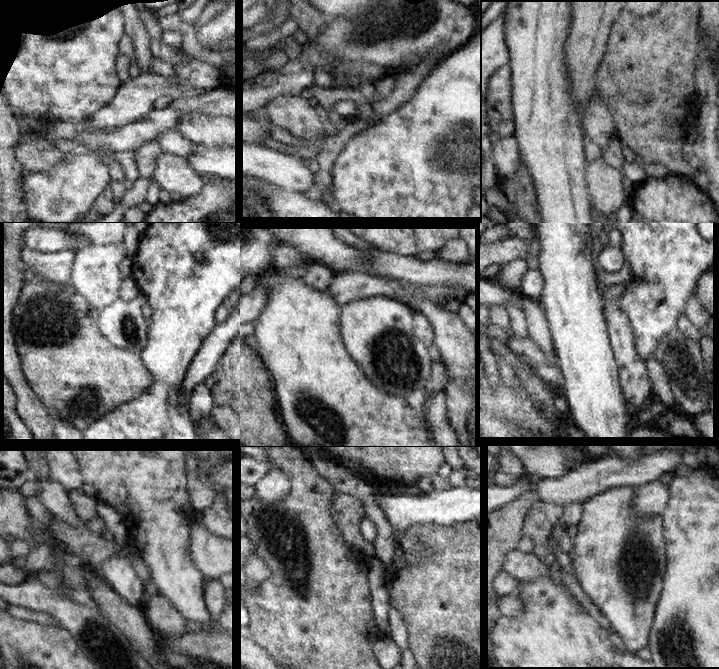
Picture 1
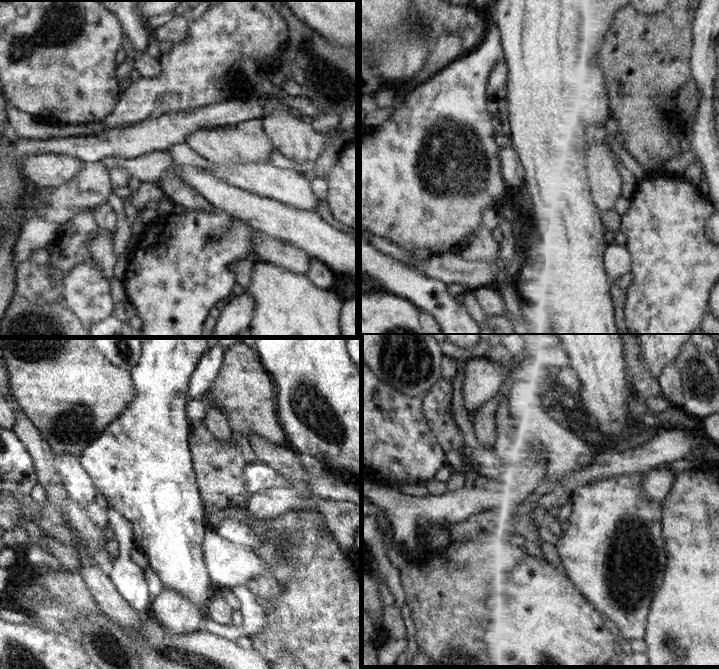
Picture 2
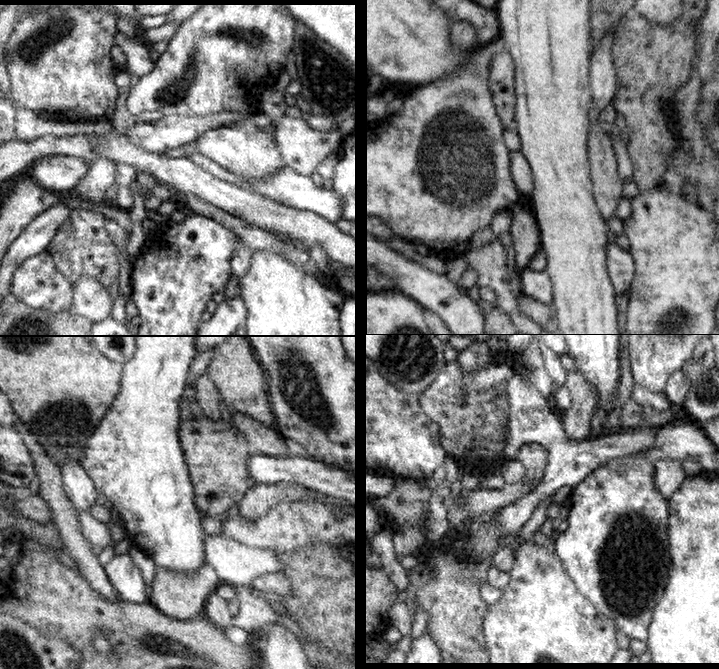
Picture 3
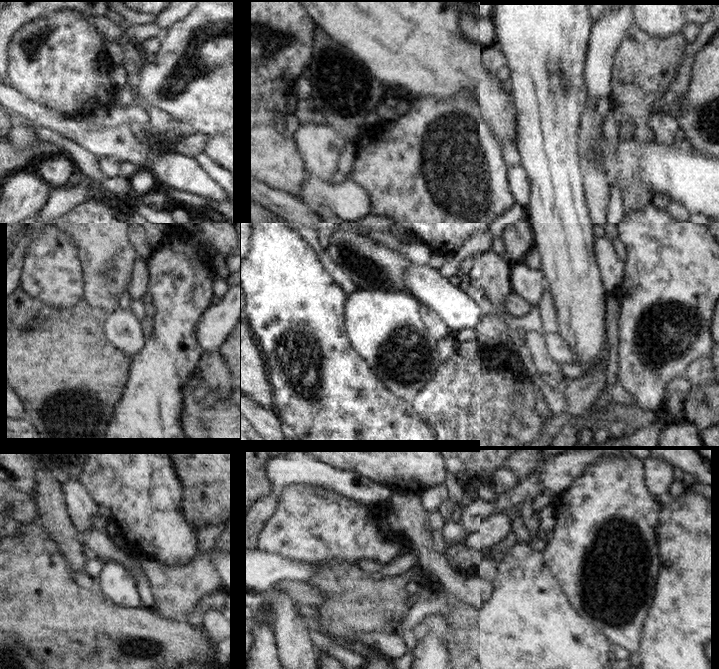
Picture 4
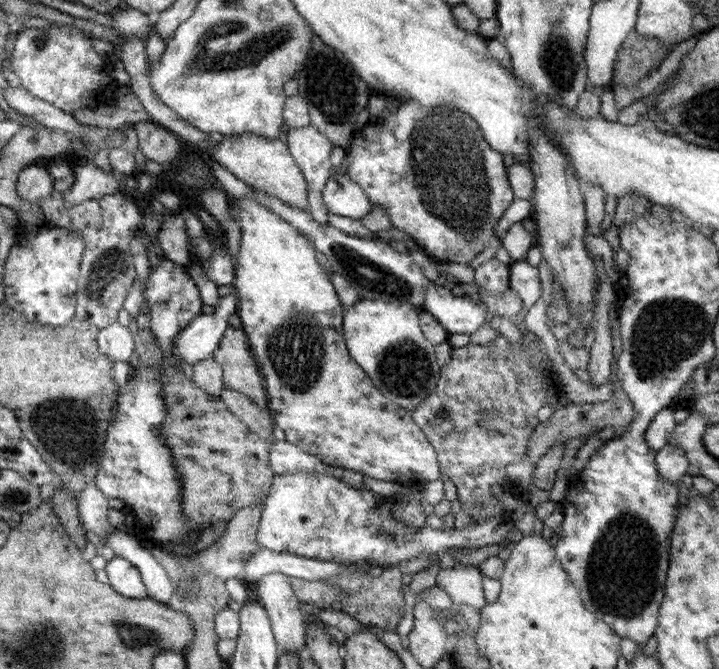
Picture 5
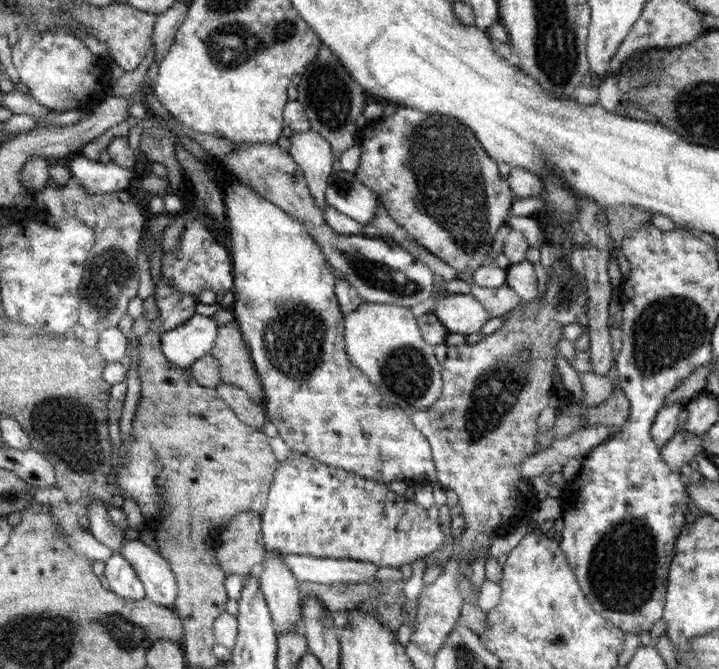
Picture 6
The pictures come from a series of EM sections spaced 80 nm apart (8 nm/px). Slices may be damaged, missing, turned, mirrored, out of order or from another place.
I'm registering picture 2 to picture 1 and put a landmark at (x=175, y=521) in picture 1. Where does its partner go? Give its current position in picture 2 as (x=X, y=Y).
(x=182, y=525)

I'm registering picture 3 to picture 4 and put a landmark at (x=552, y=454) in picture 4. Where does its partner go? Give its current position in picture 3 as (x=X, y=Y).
(x=566, y=444)

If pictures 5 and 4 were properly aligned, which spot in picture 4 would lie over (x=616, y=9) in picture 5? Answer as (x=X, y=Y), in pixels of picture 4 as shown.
(x=616, y=14)

